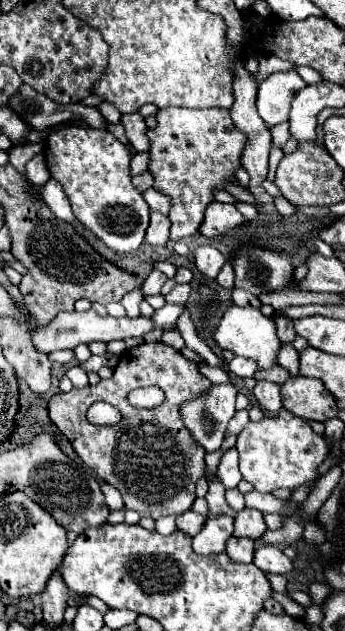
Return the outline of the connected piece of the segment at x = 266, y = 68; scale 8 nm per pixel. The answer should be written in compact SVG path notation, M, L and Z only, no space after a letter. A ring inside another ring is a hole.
M263 55L261 59L259 59L259 71L255 73L255 83L259 85L263 79L267 79L271 73L275 73L275 71L287 71L287 69L293 69L295 65L293 63L289 63L289 61L283 61L283 59L279 59L279 57L275 57L275 55Z

